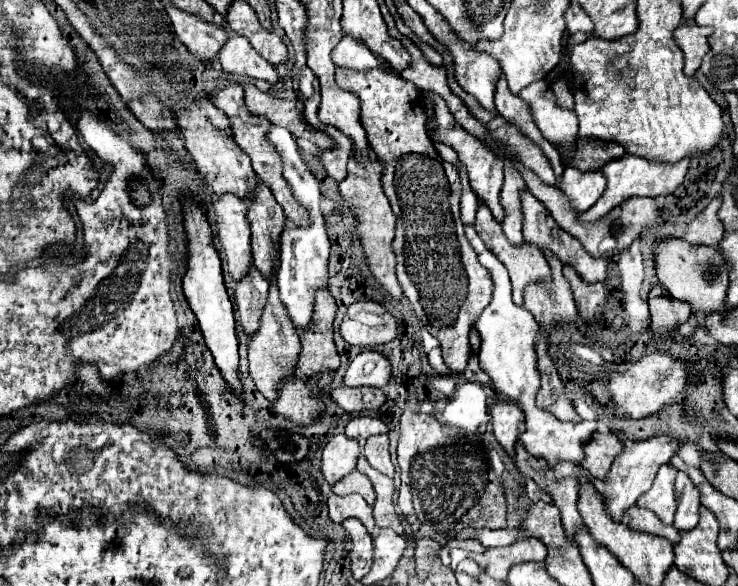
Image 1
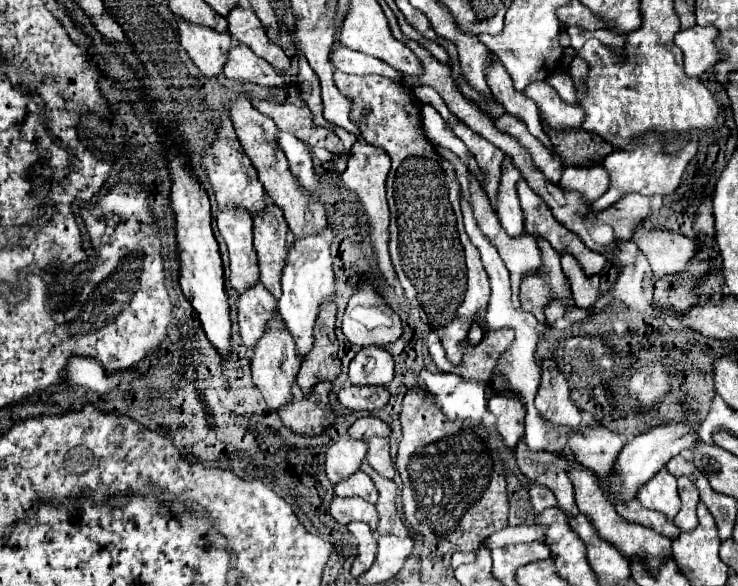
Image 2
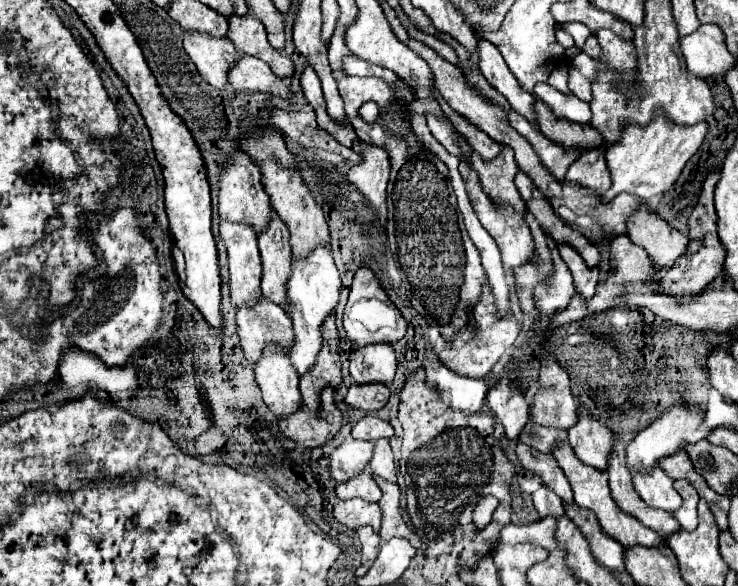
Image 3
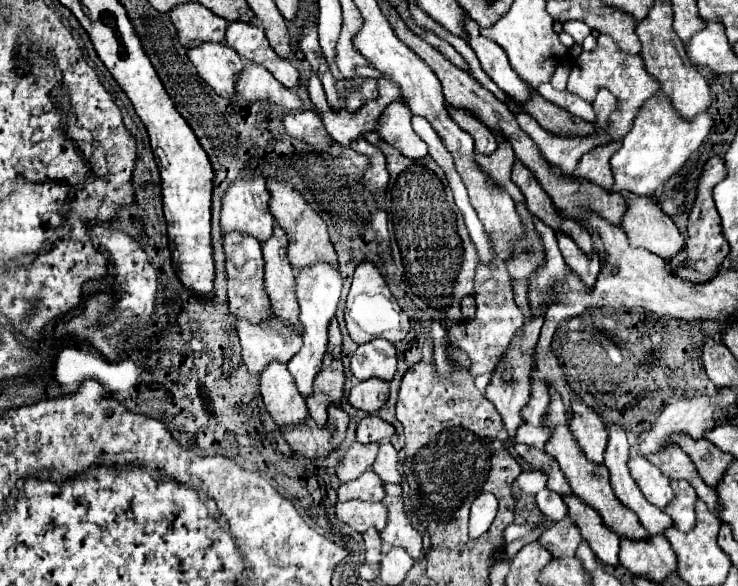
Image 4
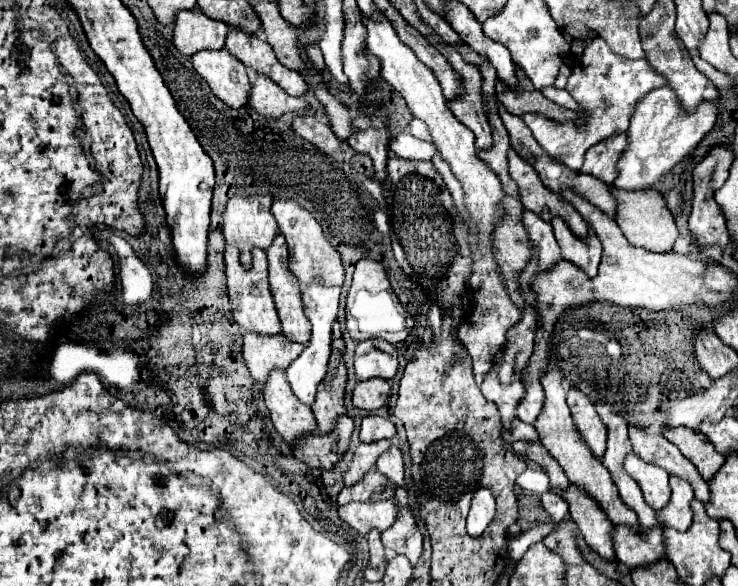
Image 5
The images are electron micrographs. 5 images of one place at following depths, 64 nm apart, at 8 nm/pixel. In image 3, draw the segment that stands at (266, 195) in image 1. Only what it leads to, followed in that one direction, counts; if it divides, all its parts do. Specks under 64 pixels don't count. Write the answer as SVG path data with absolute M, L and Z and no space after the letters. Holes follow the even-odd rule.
M272 214L270 226L266 232L258 234L258 246L262 256L262 294L266 300L278 304L280 308L288 308L286 284L292 272L292 254L288 244L288 228L280 222L276 214Z

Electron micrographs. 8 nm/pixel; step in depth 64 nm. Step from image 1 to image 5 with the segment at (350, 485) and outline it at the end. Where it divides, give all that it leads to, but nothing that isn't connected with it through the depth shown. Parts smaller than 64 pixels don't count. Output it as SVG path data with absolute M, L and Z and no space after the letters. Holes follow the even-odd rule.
M372 470L368 476L364 476L364 480L356 486L346 486L340 496L338 496L338 504L348 504L348 502L374 502L374 500L388 500L394 496L394 482L390 482L384 474L380 474L378 470Z

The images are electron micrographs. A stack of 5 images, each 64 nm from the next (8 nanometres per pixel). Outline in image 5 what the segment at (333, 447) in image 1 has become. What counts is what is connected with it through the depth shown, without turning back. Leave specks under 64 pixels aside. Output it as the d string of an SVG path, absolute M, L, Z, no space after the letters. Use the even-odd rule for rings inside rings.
M378 440L372 444L360 444L354 458L352 458L350 470L344 476L344 484L346 486L358 484L364 478L364 474L368 474L376 466L376 460L380 458L380 454L384 454L390 446L392 446L392 440Z

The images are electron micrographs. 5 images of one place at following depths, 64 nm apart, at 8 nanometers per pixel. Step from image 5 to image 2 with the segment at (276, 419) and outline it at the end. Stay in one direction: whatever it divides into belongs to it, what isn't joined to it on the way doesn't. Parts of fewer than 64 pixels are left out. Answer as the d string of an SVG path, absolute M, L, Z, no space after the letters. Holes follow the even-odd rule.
M280 318L270 320L270 328L266 330L264 338L256 344L254 356L252 356L252 380L272 410L280 410L282 406L292 402L292 398L294 398L292 386L294 386L296 374L300 370L300 362L296 360L296 344L292 340L292 334L288 330L282 330L280 326L282 326Z

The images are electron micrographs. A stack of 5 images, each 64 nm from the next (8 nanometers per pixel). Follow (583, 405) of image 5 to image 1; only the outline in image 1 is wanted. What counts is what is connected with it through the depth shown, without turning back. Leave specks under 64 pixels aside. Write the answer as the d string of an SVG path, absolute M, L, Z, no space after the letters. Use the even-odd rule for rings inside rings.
M594 432L592 438L584 444L584 460L580 464L594 478L606 480L606 474L620 452L622 452L622 440L614 432L608 434Z

